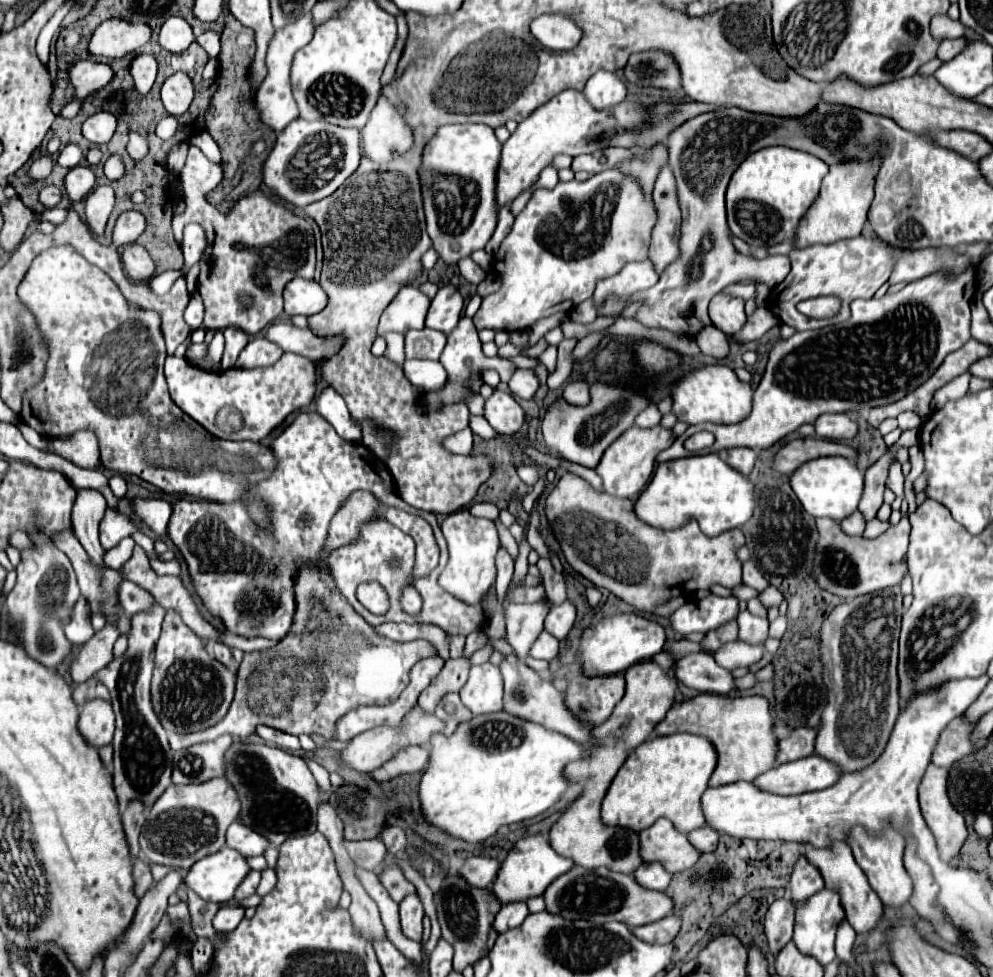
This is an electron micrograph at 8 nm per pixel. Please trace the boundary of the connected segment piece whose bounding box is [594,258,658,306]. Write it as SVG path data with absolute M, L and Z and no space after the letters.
M646 258L644 262L628 262L618 274L598 280L594 290L596 306L606 298L606 294L630 296L638 290L646 290L658 282L658 274L654 272L654 264Z

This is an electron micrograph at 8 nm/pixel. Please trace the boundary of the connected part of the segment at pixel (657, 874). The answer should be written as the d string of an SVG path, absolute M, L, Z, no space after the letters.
M656 862L638 866L638 870L634 870L632 876L640 886L646 886L648 890L658 890L658 892L664 892L666 886L670 884L670 878L672 878L672 874L662 870L662 866Z

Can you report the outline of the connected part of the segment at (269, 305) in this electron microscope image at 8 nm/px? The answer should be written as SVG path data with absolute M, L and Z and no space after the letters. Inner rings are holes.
M190 146L188 160L178 174L178 182L182 184L182 200L186 202L186 212L172 220L176 240L182 242L182 234L178 238L178 230L182 232L182 226L188 222L198 222L204 226L206 240L210 244L210 248L204 250L200 258L202 270L198 276L198 292L206 306L203 327L220 330L226 326L236 326L246 334L258 334L266 324L282 314L284 286L296 276L308 280L314 276L316 250L310 222L292 214L282 204L268 198L262 190L240 198L235 204L235 213L220 214L206 200L206 194L208 186L222 182L222 169L209 162L196 146ZM242 294L252 298L252 306L242 304Z

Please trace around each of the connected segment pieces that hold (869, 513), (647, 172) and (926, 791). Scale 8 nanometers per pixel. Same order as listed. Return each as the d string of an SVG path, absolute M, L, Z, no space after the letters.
M901 447L896 452L886 452L880 460L876 460L868 470L866 470L866 476L864 476L864 494L862 494L862 500L860 500L860 506L858 510L864 514L866 520L872 520L878 512L878 508L882 506L882 496L884 496L884 484L886 484L886 478L888 478L888 470L894 462L903 463L909 460L908 449Z
M658 142L658 146L654 144L650 148L644 148L642 152L638 152L634 158L630 158L626 162L618 162L616 168L626 176L636 178L638 184L642 186L644 194L652 194L654 182L666 164L668 164L668 146Z
M930 764L926 768L926 774L924 774L924 778L920 782L920 788L918 788L918 800L920 800L920 810L922 810L922 816L926 820L926 826L930 828L930 832L936 838L936 846L938 846L940 858L944 862L950 862L954 856L958 856L962 844L966 842L968 830L966 830L962 814L958 814L954 810L954 806L950 804L950 800L948 800L948 794L946 794L946 772L948 772L946 768Z

